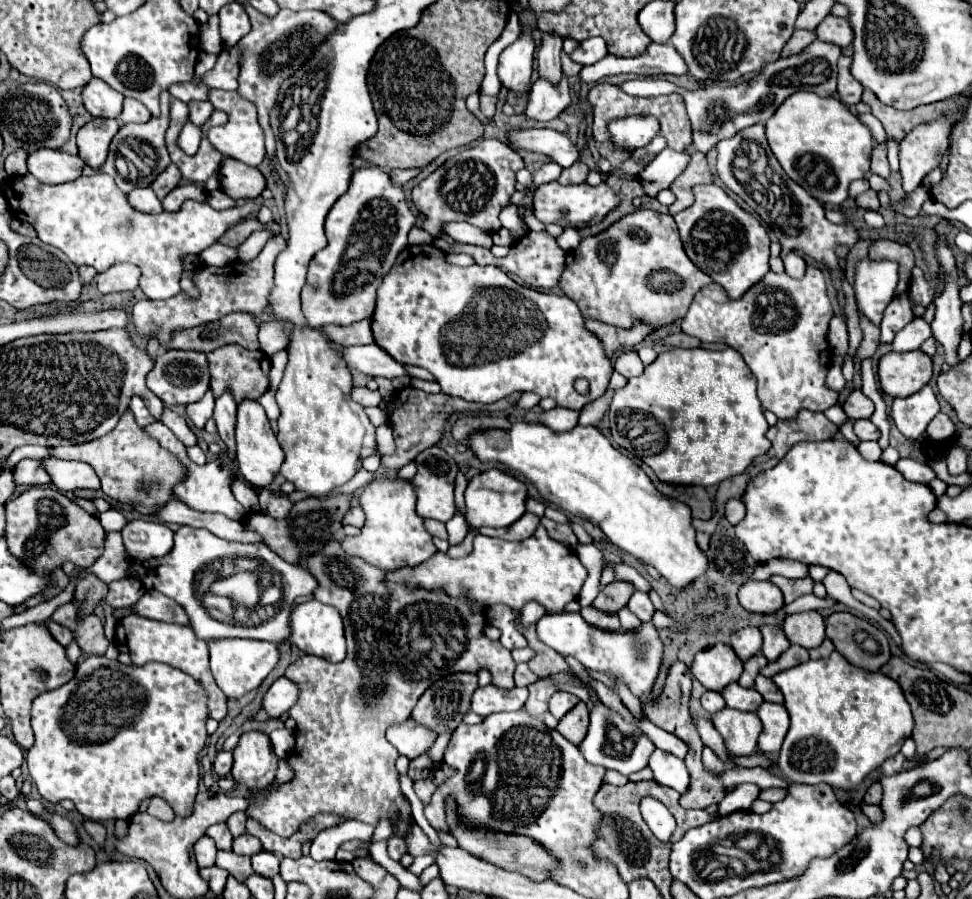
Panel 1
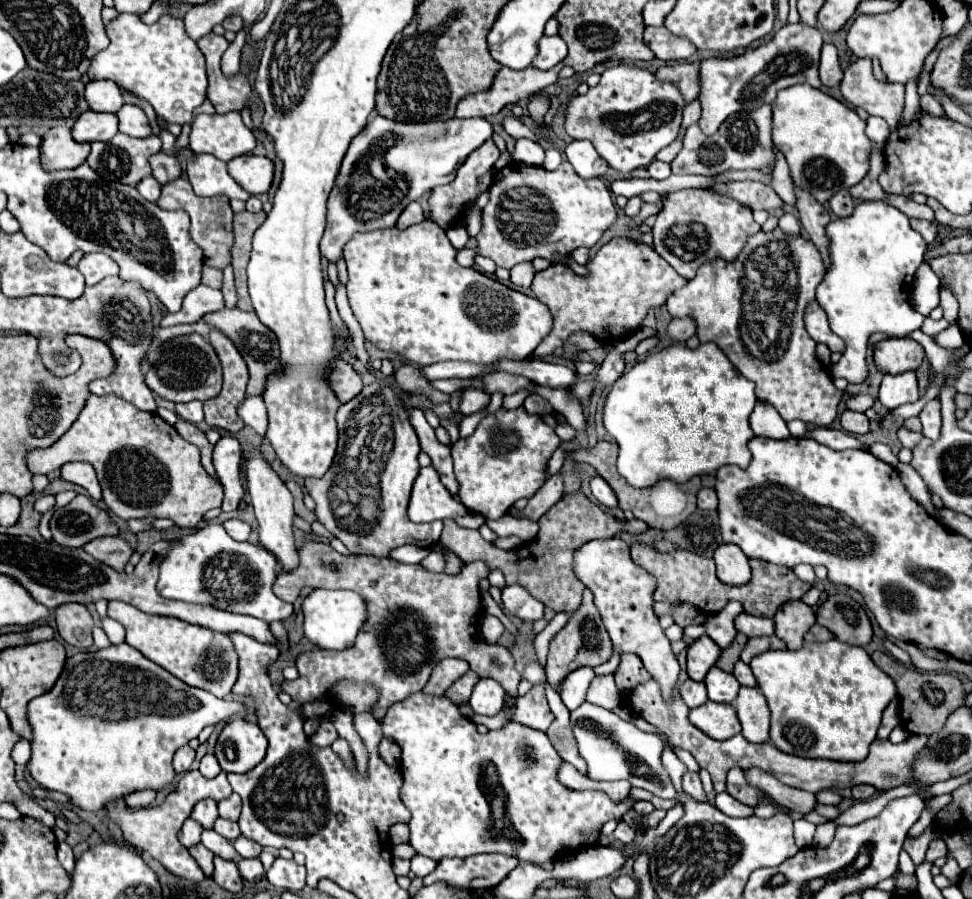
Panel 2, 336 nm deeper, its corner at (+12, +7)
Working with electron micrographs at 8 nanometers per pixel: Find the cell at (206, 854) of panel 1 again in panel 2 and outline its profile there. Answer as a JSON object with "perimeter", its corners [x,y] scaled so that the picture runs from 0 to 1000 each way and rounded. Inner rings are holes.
{"perimeter":[[[191,911],[189,918],[187,918],[187,922],[185,922],[183,933],[185,933],[185,938],[189,942],[198,942],[198,940],[206,938],[206,927],[208,927],[206,915],[202,915],[200,911]]]}

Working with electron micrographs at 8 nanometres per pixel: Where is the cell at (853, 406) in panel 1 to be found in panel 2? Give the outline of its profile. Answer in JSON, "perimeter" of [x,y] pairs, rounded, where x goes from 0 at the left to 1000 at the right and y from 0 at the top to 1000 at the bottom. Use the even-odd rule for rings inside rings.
{"perimeter":[[[887,437],[887,439],[879,439],[879,442],[874,442],[872,446],[870,446],[870,453],[872,455],[877,455],[877,457],[891,457],[891,455],[895,455],[897,451],[899,451],[899,442],[897,439],[891,439],[891,437]]]}

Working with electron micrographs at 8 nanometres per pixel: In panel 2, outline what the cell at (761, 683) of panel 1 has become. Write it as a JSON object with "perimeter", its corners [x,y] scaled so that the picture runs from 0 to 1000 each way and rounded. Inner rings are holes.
{"perimeter":[[[759,735],[757,740],[755,740],[755,753],[763,760],[763,762],[767,762],[767,764],[778,764],[778,755],[776,755],[776,751],[774,751],[774,746],[772,746],[772,742],[767,740],[767,737],[763,737],[763,735]]]}

